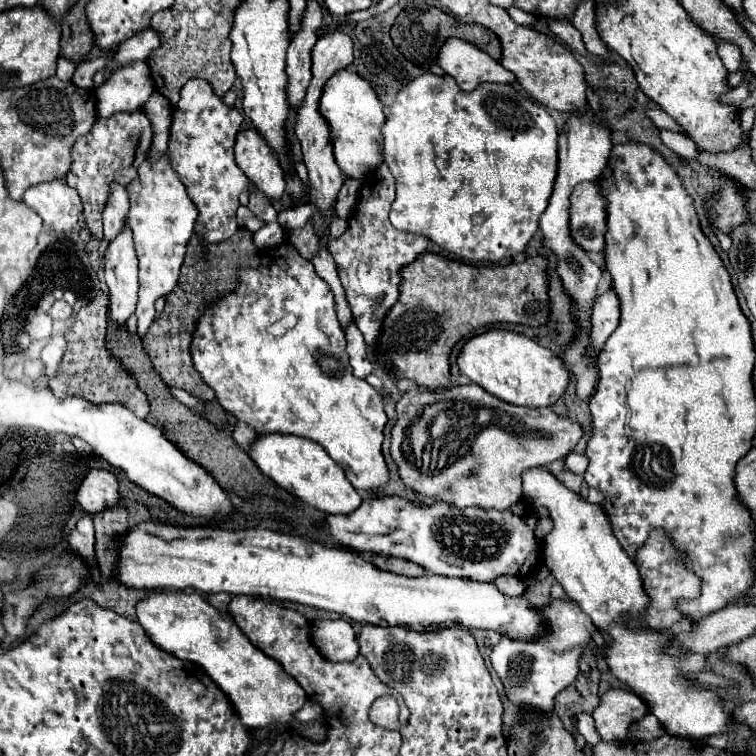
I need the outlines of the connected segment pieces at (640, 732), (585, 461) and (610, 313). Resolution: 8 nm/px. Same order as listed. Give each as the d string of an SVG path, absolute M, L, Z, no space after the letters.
M647 714L643 720L635 722L631 726L631 730L633 730L633 736L637 736L637 738L657 738L657 736L665 734L665 728L661 726L661 722L657 718L653 718L653 714Z
M571 452L567 458L565 458L565 470L569 472L575 472L575 474L583 474L589 466L589 458L585 454L575 454Z
M609 286L593 306L593 350L601 350L609 334L619 324L619 296L613 286Z

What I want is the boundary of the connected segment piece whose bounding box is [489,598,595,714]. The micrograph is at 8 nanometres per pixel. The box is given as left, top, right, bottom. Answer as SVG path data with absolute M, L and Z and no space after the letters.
M553 598L551 604L541 610L541 614L547 620L547 630L549 630L545 638L533 642L501 638L501 642L493 648L489 658L493 670L497 672L497 676L505 686L507 698L517 708L529 706L539 714L551 714L555 694L567 688L575 680L579 672L577 660L585 650L595 626L589 622L587 614L583 614L573 600Z

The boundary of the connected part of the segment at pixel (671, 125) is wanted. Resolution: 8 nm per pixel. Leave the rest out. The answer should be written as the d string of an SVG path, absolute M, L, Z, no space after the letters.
M649 108L649 110L647 110L647 116L649 116L659 128L669 128L669 130L681 132L681 128L677 126L677 122L673 122L661 108Z

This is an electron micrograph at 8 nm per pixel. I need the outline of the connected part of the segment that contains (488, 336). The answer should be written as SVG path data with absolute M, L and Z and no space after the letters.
M491 328L469 338L459 352L457 364L461 374L465 374L471 382L479 384L499 400L519 406L551 406L563 396L569 384L569 370L565 370L565 364L551 350L511 330Z

